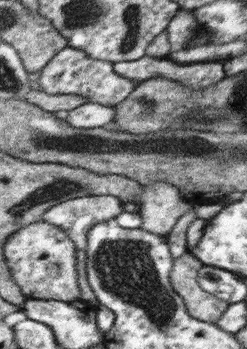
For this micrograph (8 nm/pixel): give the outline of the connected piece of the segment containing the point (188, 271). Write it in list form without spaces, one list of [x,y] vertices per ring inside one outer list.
[[[191,252],[179,256],[172,266],[172,286],[179,292],[183,302],[187,304],[189,315],[201,322],[216,324],[230,304],[216,298],[216,295],[208,294],[203,289],[199,282],[199,274],[204,265]]]

